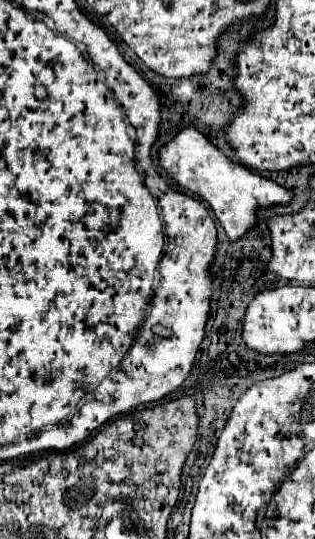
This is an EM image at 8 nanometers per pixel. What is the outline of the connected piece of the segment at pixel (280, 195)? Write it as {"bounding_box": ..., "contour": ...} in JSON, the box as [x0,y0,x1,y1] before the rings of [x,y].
{"bounding_box":[158,126,292,240],"contour":[[[192,126],[180,130],[168,144],[164,144],[158,150],[158,162],[162,170],[176,174],[174,180],[182,188],[190,190],[212,208],[214,216],[218,218],[220,226],[224,228],[230,240],[244,236],[256,224],[258,208],[272,206],[272,204],[288,204],[292,200],[290,190],[230,160],[220,150],[216,150],[204,134],[200,134]]]}

